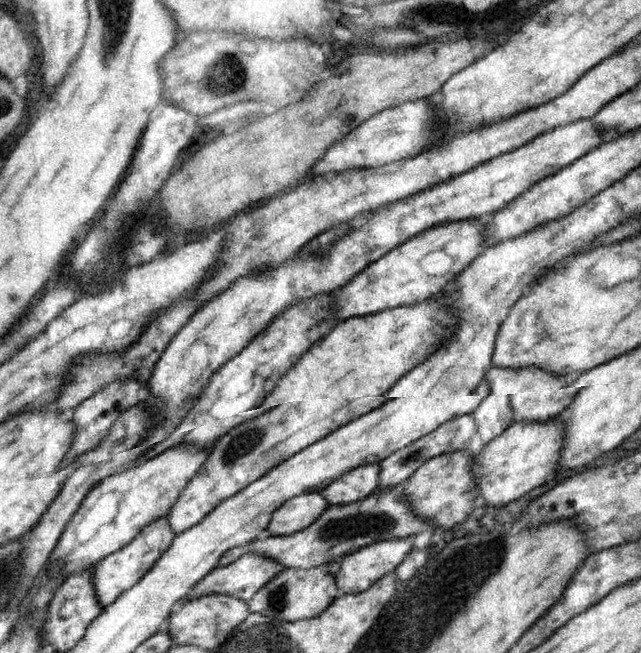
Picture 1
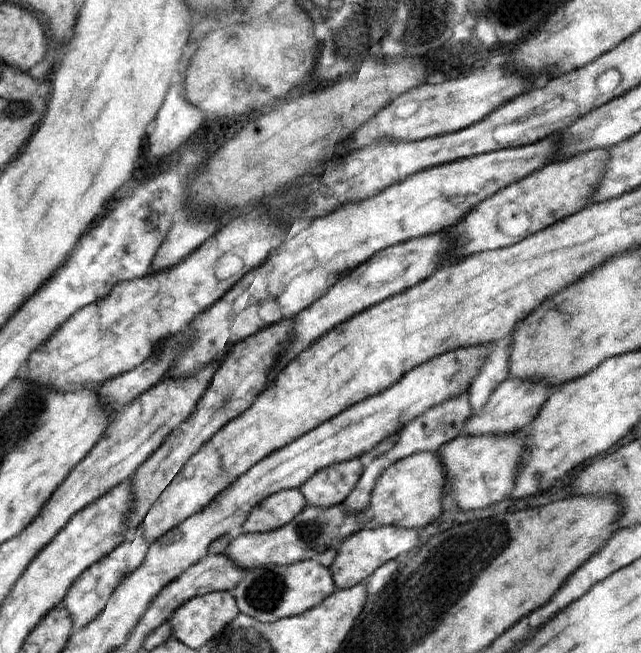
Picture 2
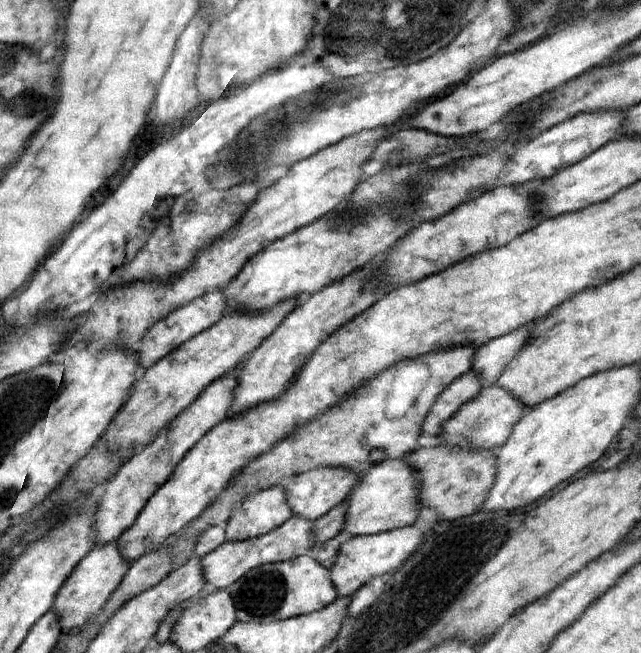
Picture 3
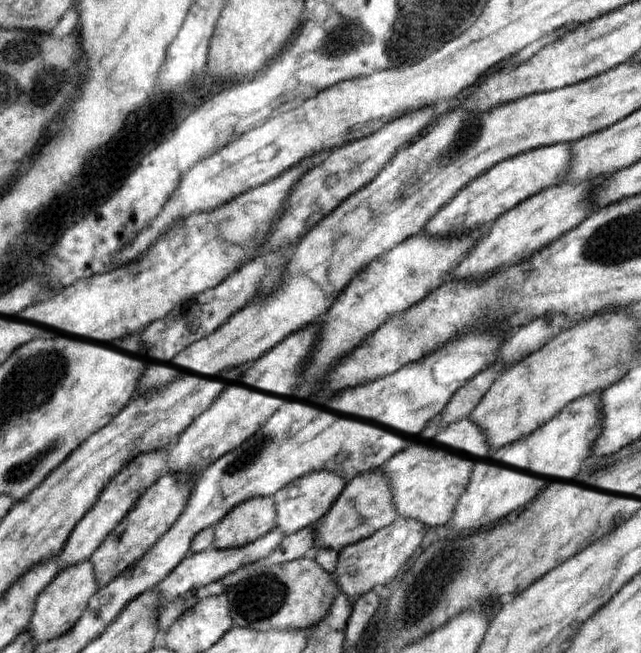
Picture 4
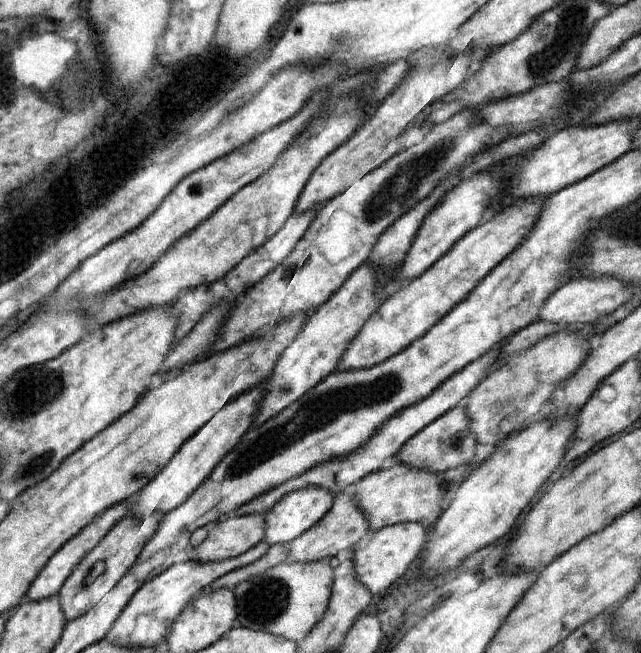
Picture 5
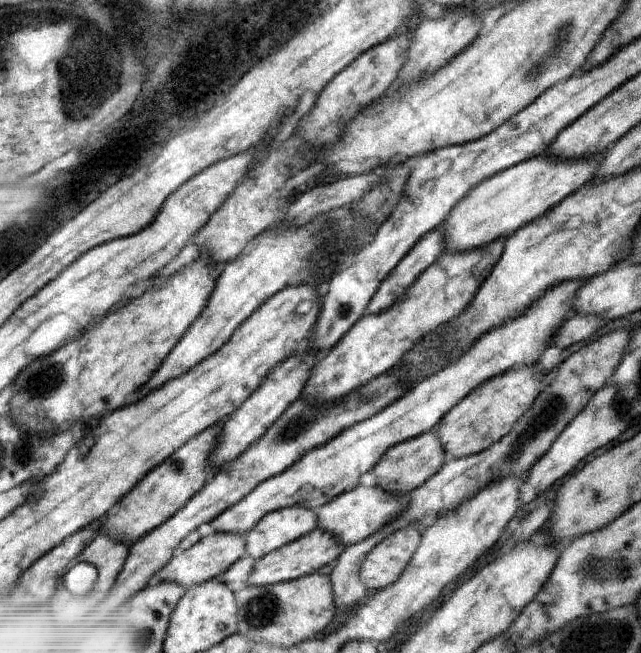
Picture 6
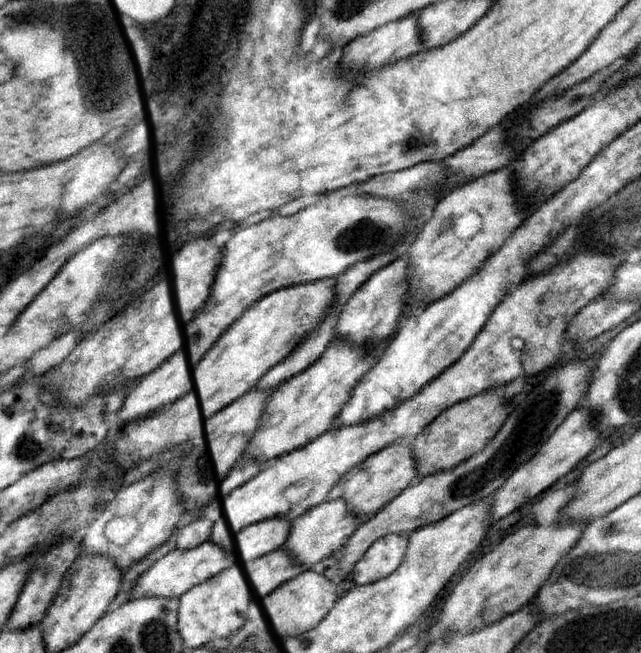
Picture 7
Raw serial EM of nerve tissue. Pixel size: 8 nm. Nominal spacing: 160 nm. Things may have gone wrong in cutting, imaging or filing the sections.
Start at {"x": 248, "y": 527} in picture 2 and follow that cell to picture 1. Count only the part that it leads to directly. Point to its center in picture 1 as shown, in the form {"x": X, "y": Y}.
{"x": 298, "y": 514}

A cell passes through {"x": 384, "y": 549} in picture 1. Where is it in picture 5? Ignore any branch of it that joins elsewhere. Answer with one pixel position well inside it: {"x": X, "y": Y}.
{"x": 385, "y": 557}

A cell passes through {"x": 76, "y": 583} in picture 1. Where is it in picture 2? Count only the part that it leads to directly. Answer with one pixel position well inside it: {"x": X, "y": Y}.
{"x": 49, "y": 642}

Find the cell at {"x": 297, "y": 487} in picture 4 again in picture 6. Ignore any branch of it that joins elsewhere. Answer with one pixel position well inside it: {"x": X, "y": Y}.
{"x": 279, "y": 528}

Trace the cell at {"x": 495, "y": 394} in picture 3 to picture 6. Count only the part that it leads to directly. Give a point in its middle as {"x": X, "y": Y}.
{"x": 409, "y": 465}

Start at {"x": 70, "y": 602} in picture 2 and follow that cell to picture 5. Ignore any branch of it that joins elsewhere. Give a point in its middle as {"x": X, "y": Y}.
{"x": 35, "y": 631}

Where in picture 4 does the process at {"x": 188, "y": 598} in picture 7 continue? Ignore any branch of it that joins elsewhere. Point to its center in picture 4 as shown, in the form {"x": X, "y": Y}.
{"x": 202, "y": 626}

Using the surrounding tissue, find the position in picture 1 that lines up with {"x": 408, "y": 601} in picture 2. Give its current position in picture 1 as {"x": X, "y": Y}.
{"x": 414, "y": 608}

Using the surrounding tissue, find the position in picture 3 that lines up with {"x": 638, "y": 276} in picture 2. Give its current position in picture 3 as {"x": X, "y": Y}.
{"x": 638, "y": 277}

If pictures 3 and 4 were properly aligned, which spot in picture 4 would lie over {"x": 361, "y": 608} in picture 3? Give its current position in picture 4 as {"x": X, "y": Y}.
{"x": 359, "y": 610}

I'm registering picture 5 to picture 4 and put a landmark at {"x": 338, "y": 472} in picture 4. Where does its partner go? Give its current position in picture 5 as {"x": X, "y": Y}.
{"x": 340, "y": 476}

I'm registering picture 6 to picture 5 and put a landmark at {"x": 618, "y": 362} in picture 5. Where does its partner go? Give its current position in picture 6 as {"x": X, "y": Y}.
{"x": 613, "y": 369}

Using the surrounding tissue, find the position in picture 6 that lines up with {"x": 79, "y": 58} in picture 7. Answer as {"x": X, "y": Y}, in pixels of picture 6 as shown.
{"x": 68, "y": 61}

